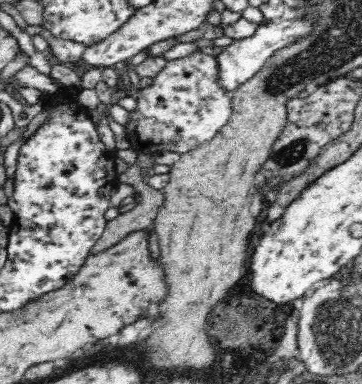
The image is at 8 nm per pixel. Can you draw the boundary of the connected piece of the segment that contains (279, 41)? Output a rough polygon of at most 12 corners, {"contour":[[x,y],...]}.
{"contour":[[309,21],[263,22],[217,57],[231,94],[277,49],[307,37]]}

